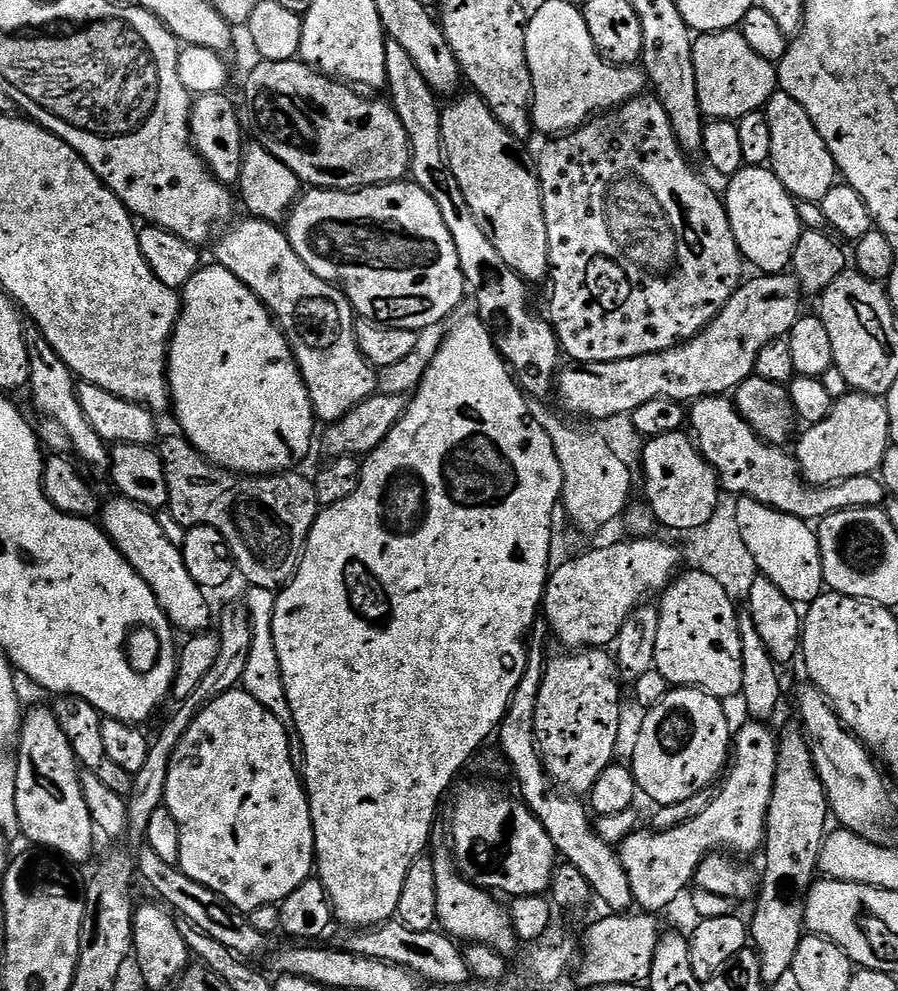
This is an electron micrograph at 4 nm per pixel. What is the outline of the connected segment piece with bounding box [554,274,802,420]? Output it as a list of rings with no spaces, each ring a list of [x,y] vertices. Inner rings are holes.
[[[756,274],[753,280],[745,279],[736,293],[726,302],[711,324],[708,324],[693,340],[675,344],[670,350],[658,354],[642,354],[638,358],[626,358],[601,364],[573,363],[572,368],[561,367],[554,381],[555,395],[560,395],[560,404],[576,416],[589,416],[592,420],[608,420],[611,416],[627,417],[638,406],[655,400],[678,400],[695,402],[706,396],[724,396],[735,390],[744,380],[751,378],[756,370],[758,350],[766,342],[774,342],[787,337],[788,332],[801,318],[800,283],[790,274]]]

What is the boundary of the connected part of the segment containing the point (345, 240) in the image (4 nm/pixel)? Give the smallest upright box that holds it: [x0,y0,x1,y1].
[286,182,466,333]

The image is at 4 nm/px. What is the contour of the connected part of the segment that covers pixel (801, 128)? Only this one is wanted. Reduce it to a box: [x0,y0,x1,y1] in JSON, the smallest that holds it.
[766,90,838,202]

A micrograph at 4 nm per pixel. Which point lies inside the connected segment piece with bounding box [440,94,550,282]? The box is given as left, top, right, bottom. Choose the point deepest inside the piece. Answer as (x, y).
(503, 191)

